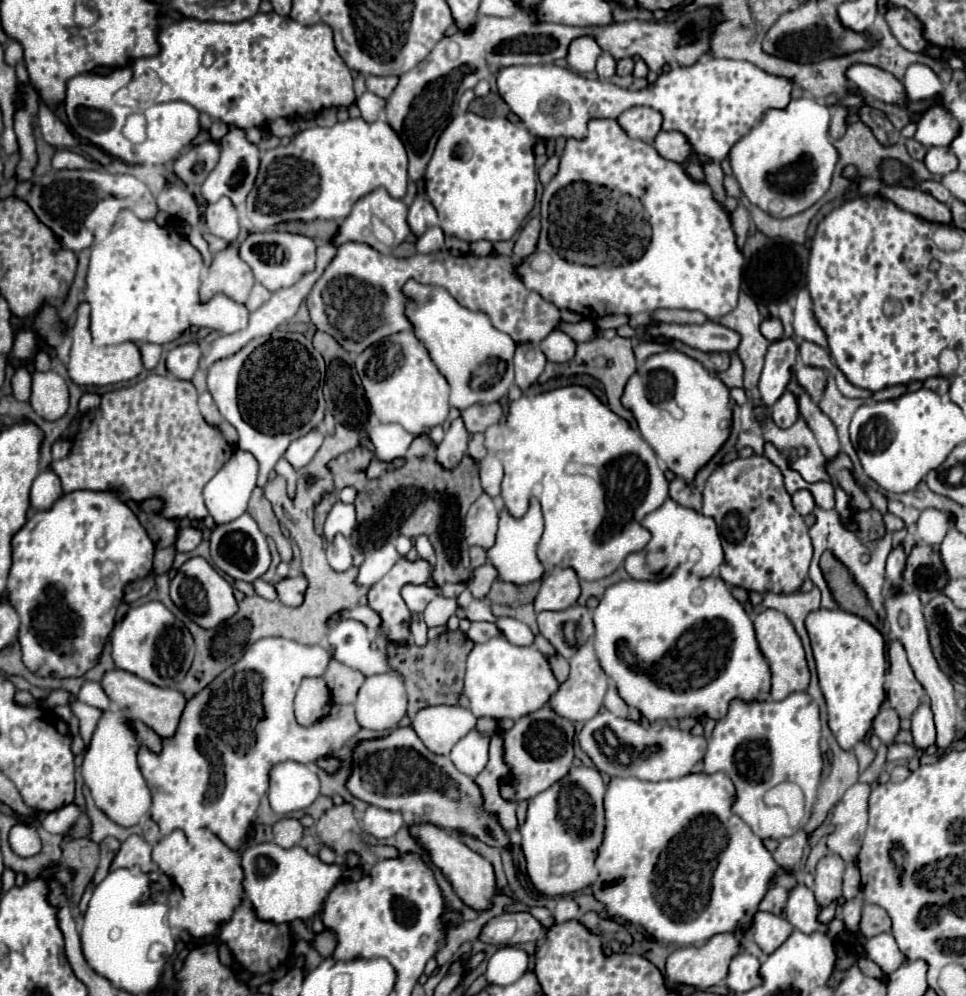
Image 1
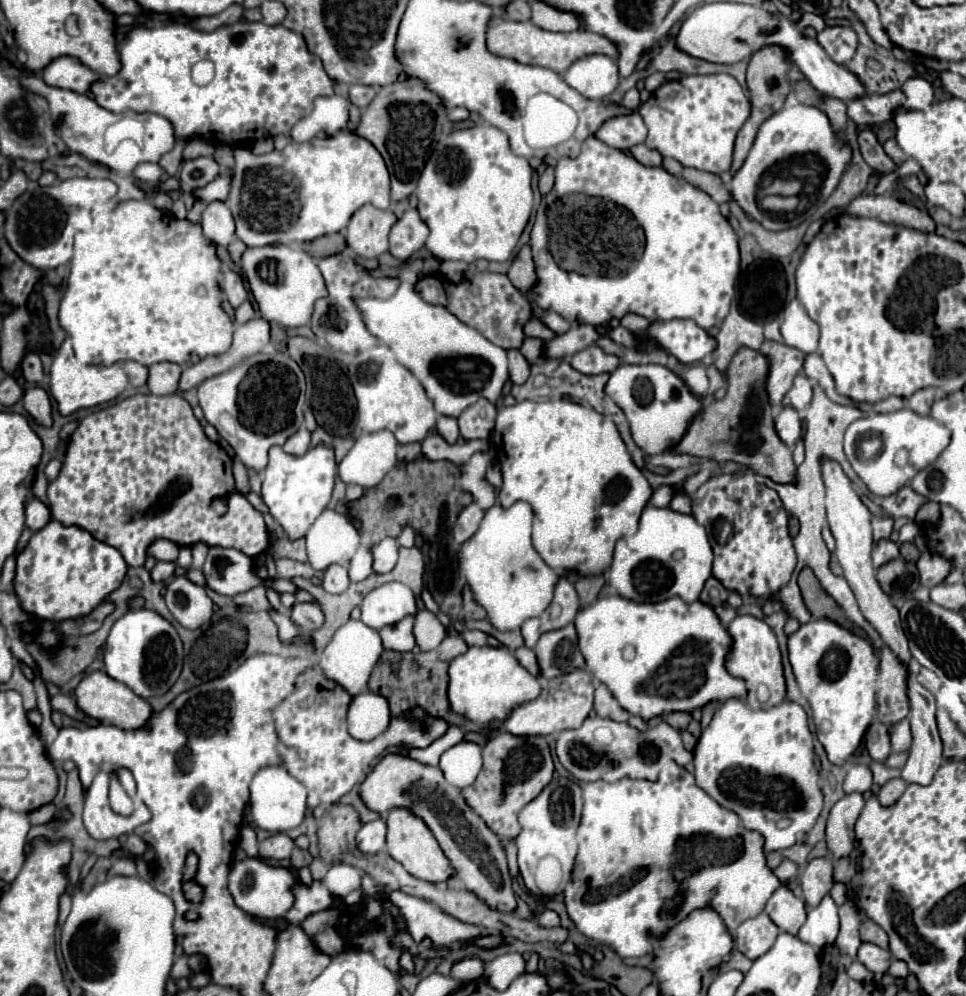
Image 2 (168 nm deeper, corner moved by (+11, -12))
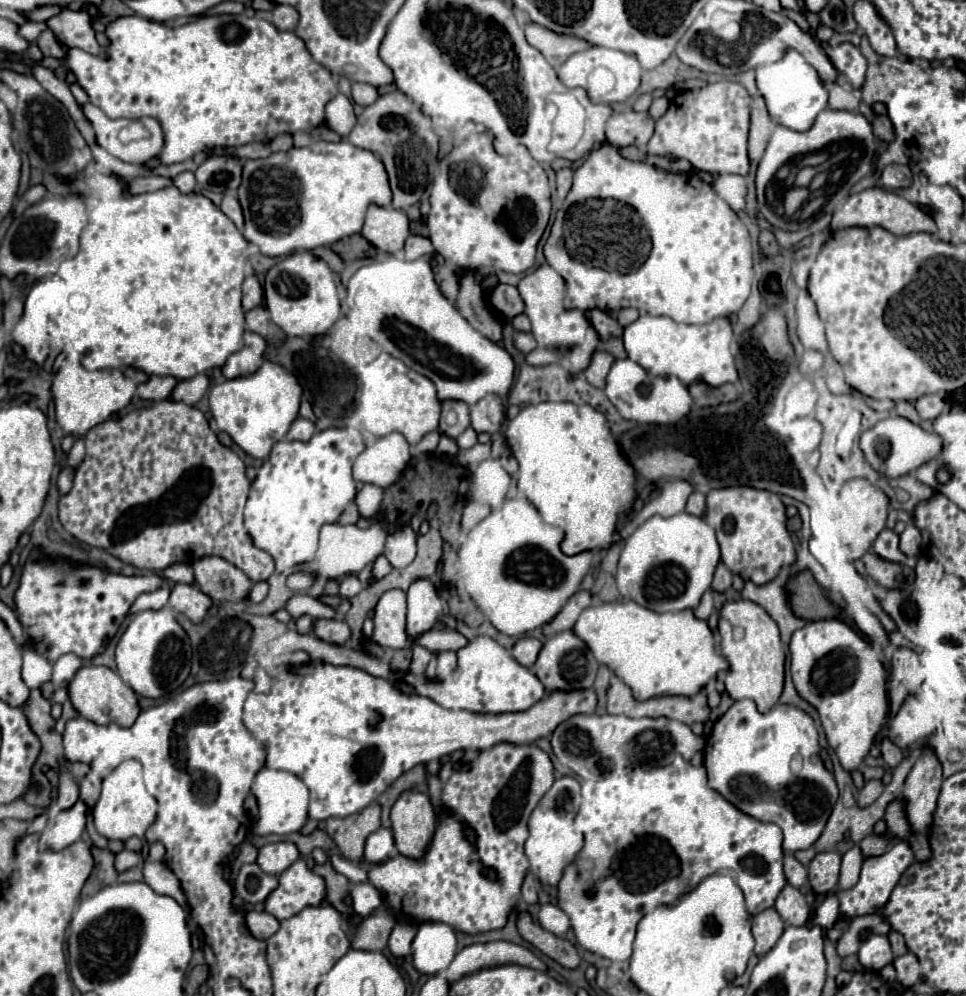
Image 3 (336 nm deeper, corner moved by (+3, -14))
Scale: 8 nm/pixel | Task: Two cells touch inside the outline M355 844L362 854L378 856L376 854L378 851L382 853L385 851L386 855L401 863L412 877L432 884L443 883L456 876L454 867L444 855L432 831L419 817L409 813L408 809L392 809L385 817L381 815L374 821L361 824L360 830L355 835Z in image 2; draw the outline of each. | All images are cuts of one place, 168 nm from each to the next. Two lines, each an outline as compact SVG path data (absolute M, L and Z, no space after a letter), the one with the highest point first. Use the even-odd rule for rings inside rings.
M396 808L388 812L386 817L387 846L386 855L401 863L404 869L417 879L439 884L456 876L456 871L444 851L438 845L432 831L428 829L424 821L415 817L408 809Z
M381 815L374 821L361 824L355 835L355 844L362 854L378 856L378 851L386 851L387 826L386 817Z

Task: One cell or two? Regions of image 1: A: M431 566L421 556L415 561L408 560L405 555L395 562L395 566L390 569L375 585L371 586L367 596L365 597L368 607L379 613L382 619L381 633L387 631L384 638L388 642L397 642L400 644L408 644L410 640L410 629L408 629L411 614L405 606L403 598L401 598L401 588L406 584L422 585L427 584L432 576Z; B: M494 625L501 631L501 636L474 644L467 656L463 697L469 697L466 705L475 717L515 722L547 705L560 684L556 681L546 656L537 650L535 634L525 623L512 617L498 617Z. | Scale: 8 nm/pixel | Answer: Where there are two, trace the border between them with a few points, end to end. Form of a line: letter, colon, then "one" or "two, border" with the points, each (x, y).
A: one
B: two, border (501, 636), (513, 644), (534, 644)

